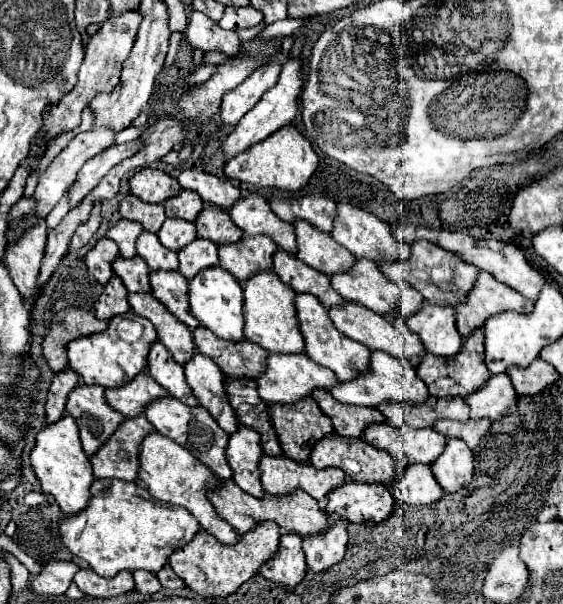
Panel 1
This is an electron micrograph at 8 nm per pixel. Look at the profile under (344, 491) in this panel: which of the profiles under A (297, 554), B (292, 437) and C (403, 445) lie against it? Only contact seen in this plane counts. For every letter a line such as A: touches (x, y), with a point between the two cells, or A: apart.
A: apart
B: apart
C: apart

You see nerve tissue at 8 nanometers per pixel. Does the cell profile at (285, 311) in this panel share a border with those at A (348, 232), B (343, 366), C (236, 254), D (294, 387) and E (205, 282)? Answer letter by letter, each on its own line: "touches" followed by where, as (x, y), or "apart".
A: apart
B: touches (297, 323)
C: touches (255, 273)
D: touches (285, 352)
E: touches (242, 310)

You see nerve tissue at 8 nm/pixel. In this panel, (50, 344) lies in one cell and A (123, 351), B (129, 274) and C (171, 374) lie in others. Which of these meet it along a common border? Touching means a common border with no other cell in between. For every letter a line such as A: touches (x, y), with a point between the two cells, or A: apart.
A: touches (79, 337)
B: apart
C: apart

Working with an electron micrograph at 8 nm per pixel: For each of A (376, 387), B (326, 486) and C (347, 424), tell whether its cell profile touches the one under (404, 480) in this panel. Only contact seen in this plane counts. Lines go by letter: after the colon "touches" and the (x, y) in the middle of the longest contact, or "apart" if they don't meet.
A: apart
B: apart
C: apart

